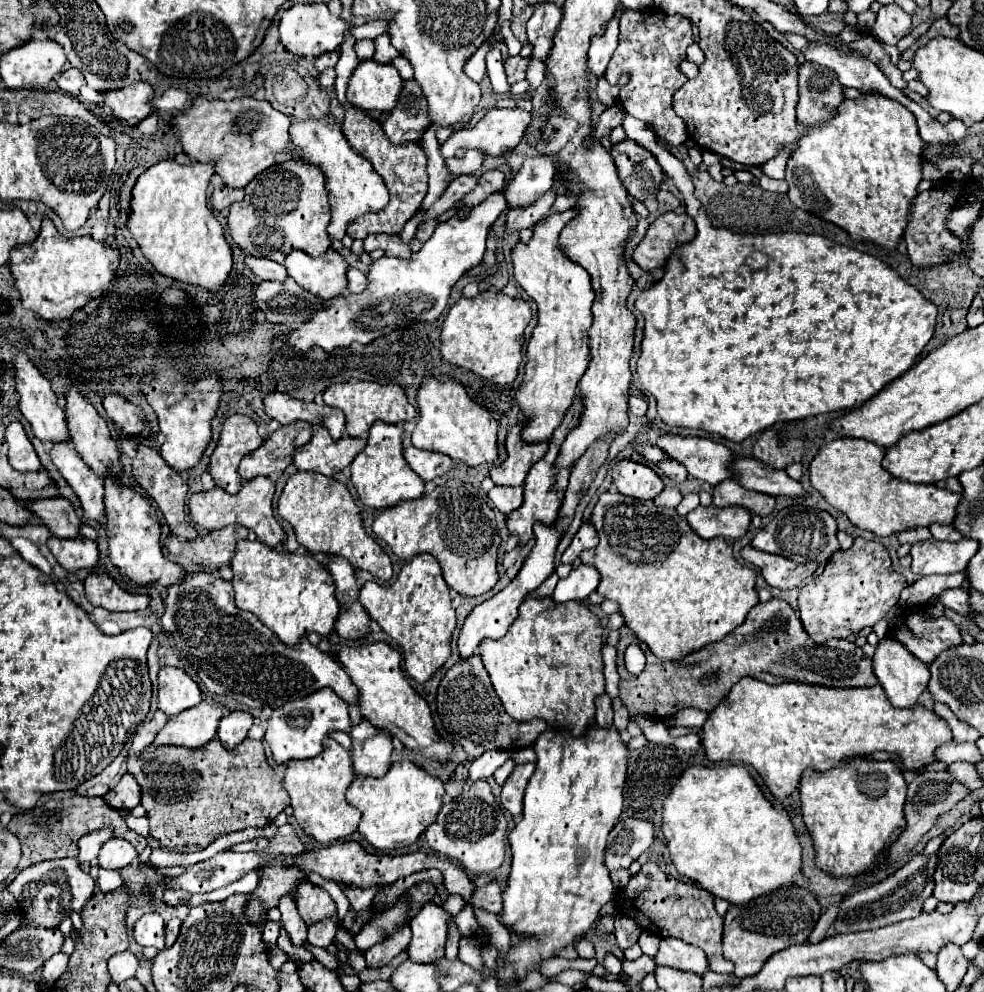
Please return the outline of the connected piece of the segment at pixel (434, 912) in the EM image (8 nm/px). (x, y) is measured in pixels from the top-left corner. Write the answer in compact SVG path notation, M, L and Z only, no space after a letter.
M428 901L410 921L412 941L406 949L410 961L432 963L444 957L450 921L452 915L442 905Z

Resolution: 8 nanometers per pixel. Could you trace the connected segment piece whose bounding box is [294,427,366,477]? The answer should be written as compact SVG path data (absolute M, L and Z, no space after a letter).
M318 427L308 445L296 449L294 465L300 471L316 471L332 477L338 471L344 471L364 449L364 445L364 437L342 437L338 441L332 441L328 429Z

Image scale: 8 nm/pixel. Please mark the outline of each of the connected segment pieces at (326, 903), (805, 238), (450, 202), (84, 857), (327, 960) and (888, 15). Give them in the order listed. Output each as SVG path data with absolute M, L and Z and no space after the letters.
M308 879L300 881L300 885L296 887L296 905L308 925L316 923L320 917L324 919L336 913L336 903L328 895L328 891Z
M624 113L622 127L628 135L628 139L636 141L638 145L652 151L662 165L662 169L674 179L676 187L680 189L686 213L696 221L696 237L684 245L678 247L678 251L672 251L670 259L664 265L664 277L652 285L652 289L646 289L636 299L636 309L644 315L644 339L638 359L638 377L646 391L650 391L658 401L658 415L660 419L670 427L690 427L690 429L702 429L706 433L718 433L720 437L726 437L730 441L742 441L758 431L764 431L776 421L792 421L792 419L804 419L810 415L820 415L828 411L838 409L850 409L856 407L876 393L880 393L888 383L892 383L896 377L900 377L904 371L908 371L916 357L922 353L924 345L934 335L934 323L936 323L936 305L926 301L920 291L912 285L908 285L904 279L898 277L894 269L890 269L880 259L860 253L850 247L836 245L828 237L822 235L804 235L804 233L774 233L774 235L740 235L732 233L728 229L714 229L708 221L708 216L703 205L694 197L694 186L682 161L678 161L674 155L670 155L664 145L654 137L652 127L648 127L644 121L638 121L630 113Z
M460 175L460 177L456 177L448 185L448 189L442 193L442 197L428 209L424 219L430 219L434 215L442 215L444 211L452 209L456 201L460 201L466 193L470 193L476 187L476 181L478 181L478 175Z
M108 827L108 829L100 829L100 831L96 831L96 833L88 833L88 835L84 835L84 837L78 841L78 847L80 847L80 855L78 855L78 859L90 863L92 859L98 857L100 847L102 847L108 839L112 839L112 837L114 837L112 827Z
M305 941L304 947L314 955L317 961L320 961L331 971L335 972L339 967L339 960L335 954L328 952L326 949L314 947L308 941Z
M884 5L878 11L878 19L874 23L874 37L880 37L882 43L896 45L904 35L912 29L912 17L904 13L898 5Z

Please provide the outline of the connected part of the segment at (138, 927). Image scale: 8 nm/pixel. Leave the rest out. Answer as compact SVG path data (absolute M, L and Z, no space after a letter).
M146 913L134 925L134 937L140 945L164 949L164 919L160 913Z

